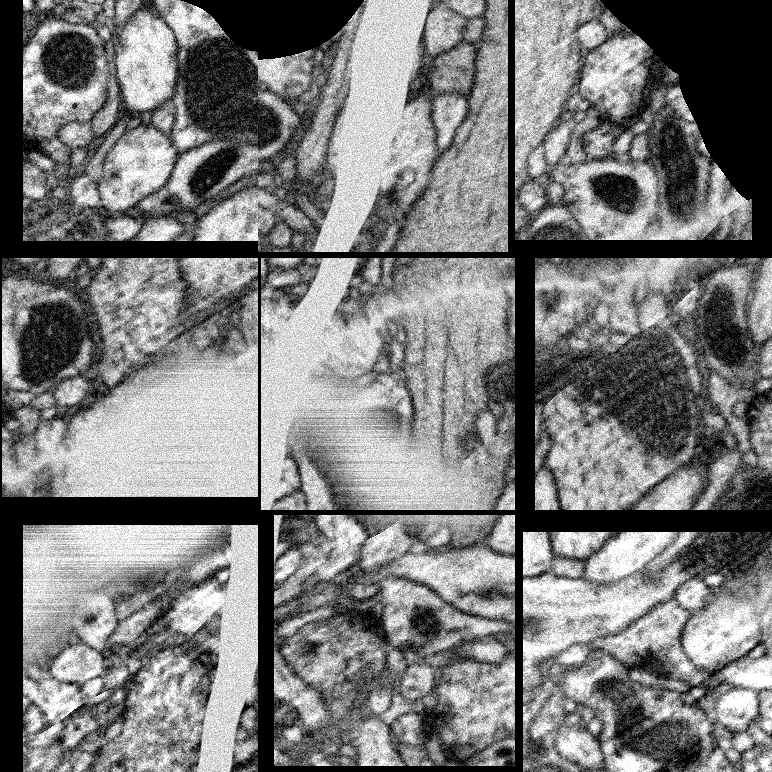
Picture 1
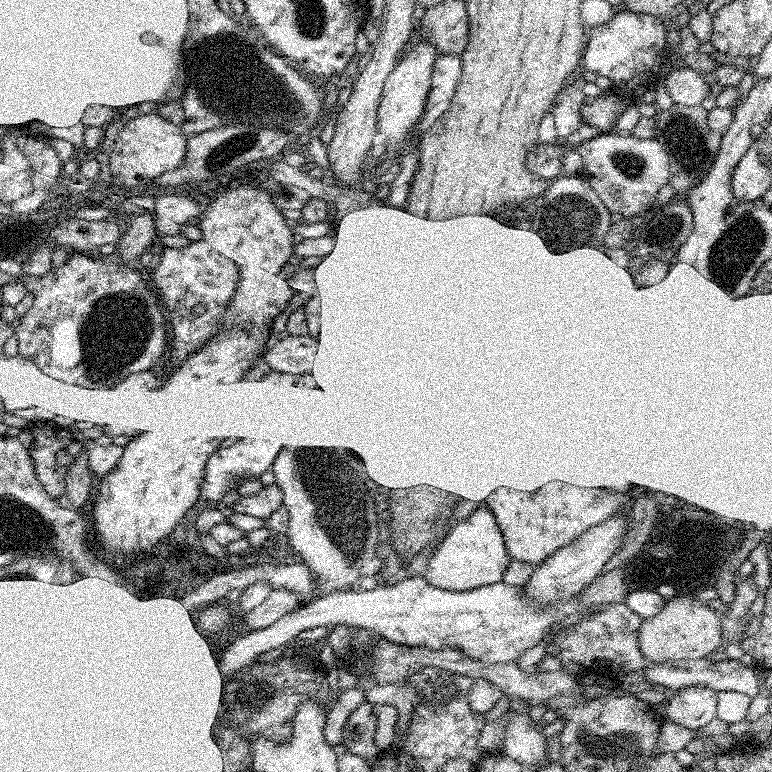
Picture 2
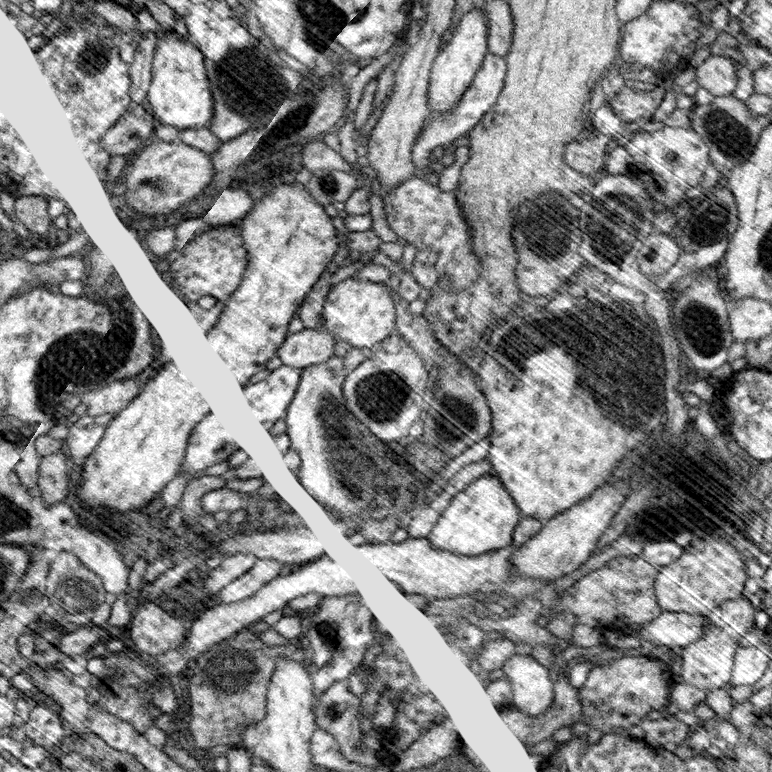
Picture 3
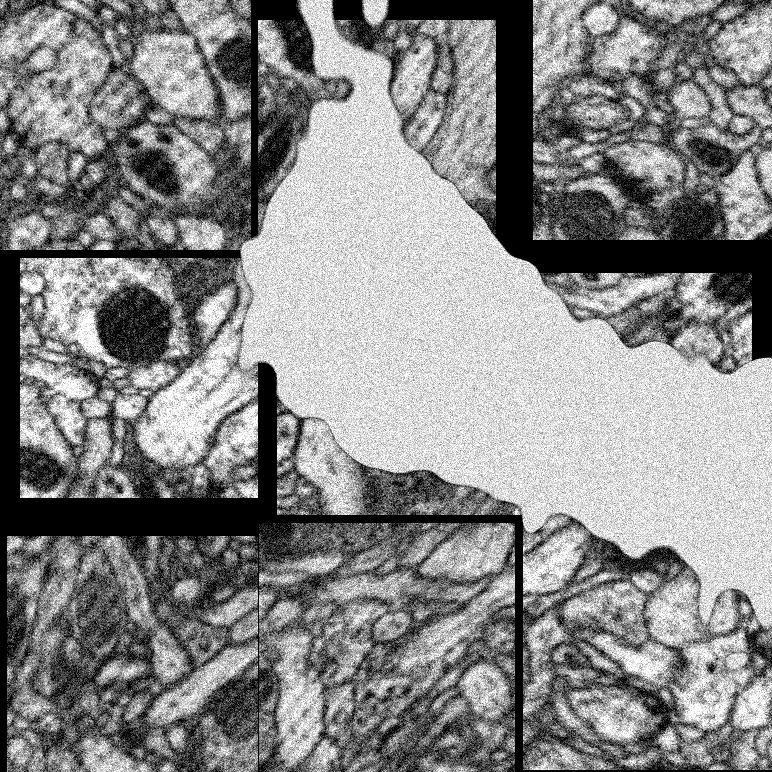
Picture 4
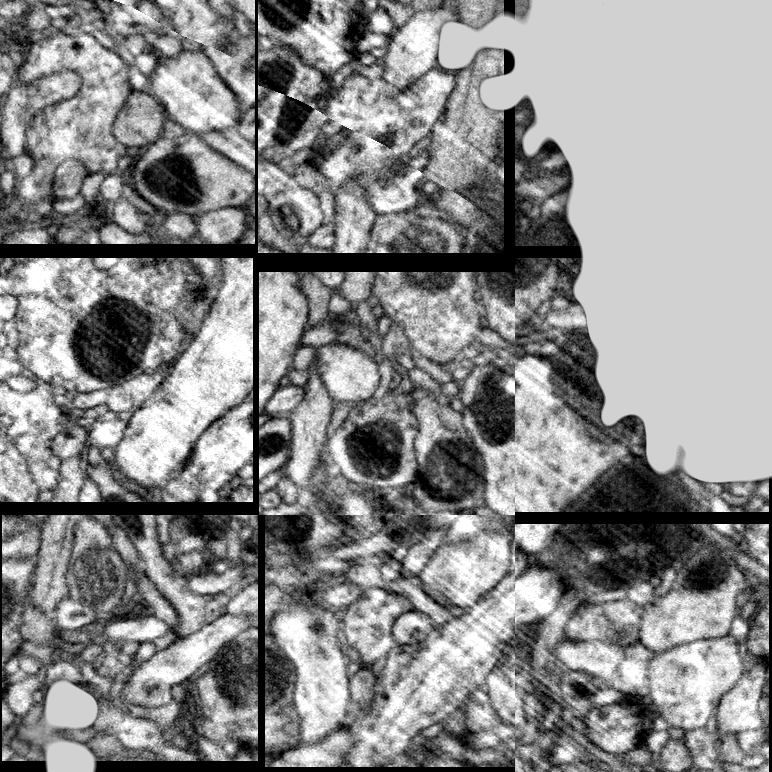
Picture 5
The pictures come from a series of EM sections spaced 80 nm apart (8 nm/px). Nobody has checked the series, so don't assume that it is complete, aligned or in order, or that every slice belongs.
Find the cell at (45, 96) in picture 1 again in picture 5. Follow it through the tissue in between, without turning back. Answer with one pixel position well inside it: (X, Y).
(83, 129)

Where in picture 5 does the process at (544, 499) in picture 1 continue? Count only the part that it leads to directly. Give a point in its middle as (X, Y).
(458, 574)

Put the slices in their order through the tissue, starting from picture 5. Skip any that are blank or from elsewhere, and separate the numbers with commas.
5, 4, 3, 2, 1

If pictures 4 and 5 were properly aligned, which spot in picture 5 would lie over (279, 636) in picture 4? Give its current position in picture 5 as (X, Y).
(295, 622)

